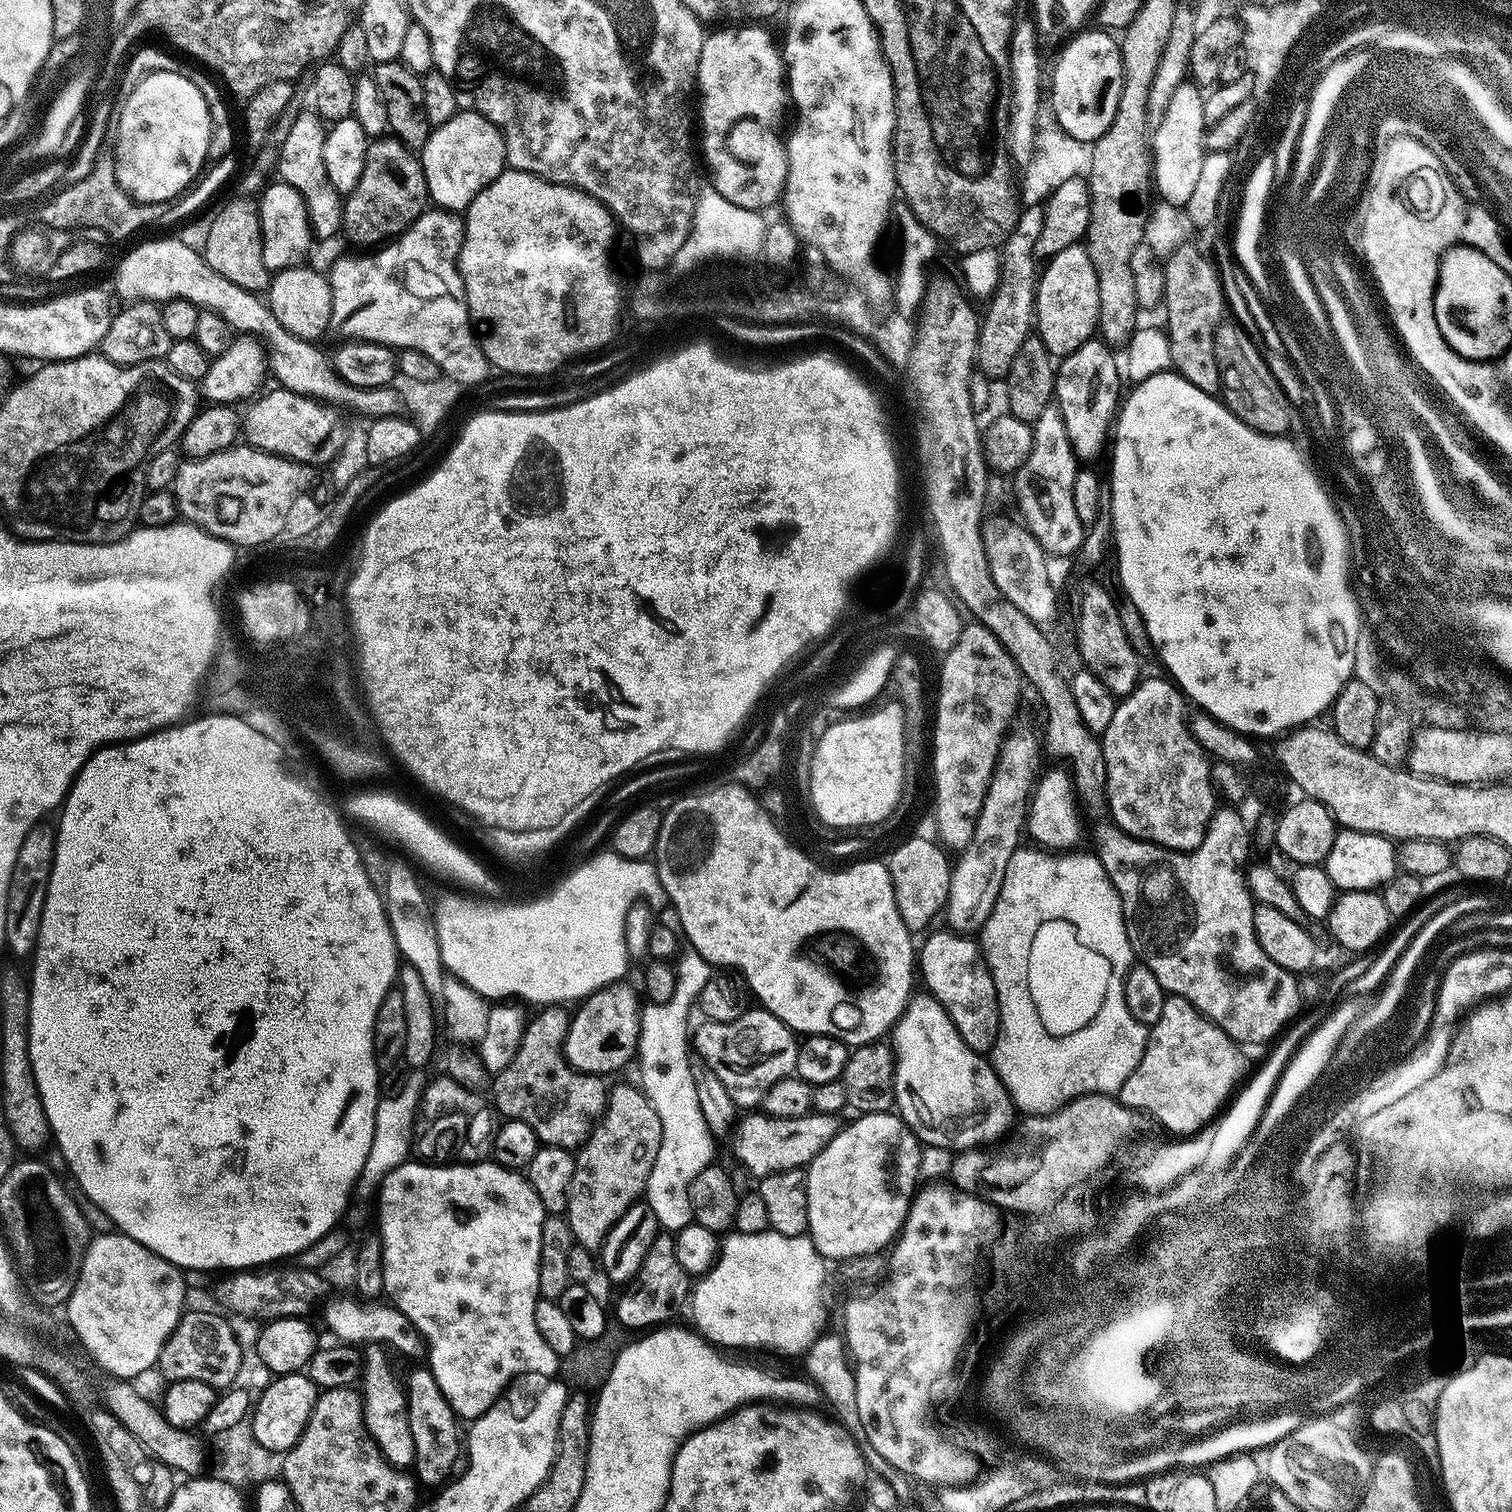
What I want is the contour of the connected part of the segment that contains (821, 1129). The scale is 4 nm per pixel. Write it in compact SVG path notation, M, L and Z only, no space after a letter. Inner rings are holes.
M756 1110L751 1114L744 1114L735 1121L732 1136L732 1152L736 1160L748 1172L753 1172L756 1178L769 1176L775 1172L785 1172L791 1168L804 1168L821 1150L834 1138L834 1134L840 1131L842 1124L836 1116L811 1111L802 1118L774 1118L763 1111Z

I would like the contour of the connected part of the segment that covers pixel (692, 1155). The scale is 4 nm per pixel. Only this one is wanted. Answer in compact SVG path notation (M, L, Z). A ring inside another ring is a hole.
M691 950L685 951L675 961L674 967L676 985L673 997L662 1005L651 1005L650 1011L652 1012L641 1011L640 1047L638 1049L638 1064L640 1060L638 1084L654 1106L654 1110L658 1114L658 1122L662 1122L662 1146L658 1146L658 1158L654 1158L654 1170L650 1170L646 1203L650 1206L650 1210L654 1210L654 1218L658 1218L661 1229L668 1234L681 1232L687 1224L693 1223L692 1207L690 1206L690 1182L694 1182L694 1178L698 1178L698 1174L702 1174L702 1170L706 1170L709 1164L717 1159L714 1142L716 1140L706 1126L706 1118L702 1118L702 1110L698 1106L698 1090L694 1090L694 1078L690 1074L690 1024L688 1028L688 1011L691 1008L693 1011L694 1005L702 994L702 986L706 986L706 982L710 982L714 968L713 965L708 964L700 955Z

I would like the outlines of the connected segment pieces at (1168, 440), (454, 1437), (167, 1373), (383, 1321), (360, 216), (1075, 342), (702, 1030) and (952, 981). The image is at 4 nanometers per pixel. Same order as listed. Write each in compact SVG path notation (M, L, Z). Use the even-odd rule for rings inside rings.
M1167 370L1167 371L1165 371L1165 372L1160 372L1160 373L1157 373L1157 374L1156 374L1156 375L1154 375L1154 376L1152 376L1152 377L1150 377L1150 378L1148 378L1148 379L1146 379L1146 380L1145 380L1145 381L1142 381L1142 382L1140 382L1140 383L1137 383L1137 384L1136 384L1136 385L1135 385L1135 387L1133 387L1133 388L1132 388L1132 389L1134 389L1134 390L1133 390L1133 392L1132 392L1132 393L1130 393L1130 394L1129 394L1129 396L1128 396L1128 393L1127 393L1127 396L1126 396L1126 399L1125 399L1125 400L1124 400L1124 401L1123 401L1123 404L1122 404L1122 409L1121 409L1121 410L1120 410L1120 411L1119 411L1119 414L1118 414L1118 417L1117 417L1117 418L1116 418L1116 419L1115 419L1115 422L1114 422L1114 441L1113 441L1113 442L1112 442L1112 443L1111 443L1111 446L1110 446L1110 452L1111 452L1111 448L1112 448L1112 476L1110 476L1110 483L1111 483L1111 486L1112 486L1112 492L1113 492L1113 508L1112 508L1112 539L1113 539L1113 541L1114 541L1114 550L1115 550L1115 548L1116 548L1116 564L1117 564L1117 566L1118 566L1118 567L1120 567L1120 584L1121 584L1121 586L1122 586L1122 587L1124 587L1124 592L1125 592L1125 594L1126 594L1126 595L1128 595L1128 600L1129 600L1129 602L1130 602L1130 603L1132 603L1132 604L1133 604L1133 606L1134 606L1134 607L1136 607L1136 608L1137 608L1137 610L1138 610L1138 611L1140 611L1140 620L1141 620L1141 622L1142 622L1142 623L1144 623L1144 632L1145 632L1145 634L1146 634L1146 635L1148 635L1148 640L1149 640L1149 642L1150 642L1150 643L1152 643L1152 644L1153 644L1153 646L1154 646L1154 647L1156 647L1156 652L1157 652L1157 654L1158 654L1158 655L1160 655L1160 660L1161 660L1161 662L1162 662L1162 663L1164 663L1164 668L1165 668L1165 670L1164 670L1164 669L1163 669L1163 671L1164 671L1164 672L1165 672L1165 673L1167 673L1167 675L1168 675L1168 676L1169 676L1169 677L1171 677L1171 679L1172 679L1172 680L1173 680L1173 681L1174 681L1174 683L1175 683L1175 685L1176 685L1176 687L1177 687L1177 688L1179 688L1179 689L1180 689L1180 691L1181 691L1181 692L1183 692L1183 693L1184 693L1184 695L1185 695L1185 697L1187 697L1187 699L1188 699L1188 700L1189 700L1189 701L1191 701L1191 703L1192 703L1192 700L1193 700L1193 702L1194 702L1194 703L1196 703L1196 704L1197 704L1197 705L1196 705L1196 706L1195 706L1195 707L1196 707L1196 708L1197 708L1197 709L1199 709L1199 711L1202 711L1202 712L1207 712L1207 713L1208 713L1208 715L1209 715L1209 716L1212 716L1212 717L1213 717L1213 718L1215 718L1215 719L1216 719L1216 721L1218 721L1218 723L1220 723L1220 724L1225 724L1225 726L1226 726L1226 727L1228 727L1228 728L1232 728L1232 729L1234 729L1234 730L1235 730L1235 731L1236 731L1236 732L1242 732L1242 733L1244 733L1244 735L1245 735L1245 736L1247 736L1247 737L1249 737L1249 738L1257 738L1257 737L1256 737L1256 736L1276 736L1276 735L1277 735L1277 736L1276 736L1276 737L1279 737L1279 736L1280 736L1280 735L1281 735L1281 734L1287 734L1287 733L1289 733L1289 732L1291 732L1291 731L1293 731L1293 730L1295 730L1295 729L1297 729L1297 728L1299 728L1299 727L1301 727L1301 726L1304 726L1304 725L1307 725L1307 724L1308 724L1308 723L1309 723L1309 722L1312 722L1312 721L1315 721L1315 720L1312 720L1312 719L1314 719L1314 718L1315 718L1315 716L1320 716L1320 715L1322 715L1322 714L1323 714L1323 712L1324 712L1324 715L1325 715L1325 713L1327 713L1327 712L1328 712L1328 711L1329 711L1329 709L1331 709L1331 707L1332 707L1332 704L1333 704L1333 702L1334 702L1334 701L1336 701L1336 696L1337 696L1337 695L1338 695L1338 693L1340 693L1340 691L1341 691L1341 690L1342 690L1342 686L1343 686L1343 685L1344 685L1344 684L1345 684L1345 683L1346 683L1346 681L1348 681L1348 680L1350 680L1350 679L1353 679L1353 676L1354 676L1354 673L1355 673L1355 672L1352 672L1352 671L1354 671L1354 670L1355 670L1355 668L1356 668L1356 650L1357 650L1357 651L1358 651L1358 645L1359 645L1359 644L1360 644L1360 642L1359 642L1359 640L1358 640L1358 630L1359 630L1359 628L1360 628L1360 620L1361 620L1361 601L1360 601L1360 600L1359 600L1359 599L1358 599L1358 592L1357 592L1357 589L1356 589L1356 588L1355 588L1355 587L1354 587L1354 584L1353 584L1353 588L1352 588L1352 578L1353 578L1353 582L1354 582L1354 566L1353 566L1353 564L1351 564L1351 563L1350 563L1350 561L1348 561L1348 560L1347 560L1347 558L1348 558L1348 557L1349 557L1349 556L1345 556L1345 553L1346 553L1346 552L1347 552L1347 550L1348 550L1348 548L1349 548L1349 547L1350 547L1350 541L1348 541L1348 532L1347 532L1347 530L1346 530L1346 529L1344 529L1344 520L1343 520L1343 518L1342 518L1342 517L1340 517L1340 512L1339 512L1339 510L1338 510L1338 509L1340 509L1340 508L1339 508L1339 507L1337 507L1337 505L1336 505L1336 504L1335 504L1335 503L1334 503L1334 500L1333 500L1333 498L1332 498L1332 496L1331 496L1331 495L1330 495L1330 492L1329 492L1329 489L1328 489L1328 488L1327 488L1327 487L1325 487L1325 485L1324 485L1324 484L1323 484L1323 483L1320 483L1320 481L1319 481L1319 480L1317 480L1317 479L1313 479L1313 475L1314 475L1314 472L1315 472L1315 469L1313 469L1313 468L1312 468L1312 467L1311 467L1311 465L1310 465L1310 464L1309 464L1309 461L1308 461L1308 460L1307 460L1307 459L1306 459L1306 457L1305 457L1305 455L1304 455L1304 454L1303 454L1303 453L1302 453L1302 451L1301 451L1301 449L1300 449L1300 448L1298 448L1298 447L1297 447L1297 445L1296 445L1296 444L1295 444L1295 443L1293 443L1293 441L1292 441L1292 440L1291 440L1291 439L1288 439L1288 438L1285 438L1285 437L1282 437L1282 436L1267 436L1267 435L1266 435L1266 434L1262 434L1262 433L1261 433L1261 432L1259 432L1259 431L1258 431L1258 430L1254 430L1254 429L1253 429L1253 428L1251 428L1251 427L1250 427L1250 426L1246 426L1246 422L1242 422L1242 421L1241 421L1241 420L1240 420L1240 419L1238 419L1238 418L1237 418L1237 416L1236 416L1236 415L1234 415L1234 414L1233 414L1233 413L1232 413L1232 411L1230 411L1230 409L1228 409L1228 408L1227 408L1227 406L1225 406L1225 405L1224 405L1224 402L1223 402L1223 399L1220 399L1220 398L1217 398L1217 397L1216 397L1216 396L1215 396L1215 395L1213 395L1213 393L1211 393L1211 392L1203 392L1203 391L1202 391L1202 390L1198 390L1198 386L1190 386L1190 382L1186 382L1186 378L1182 378L1182 377L1181 377L1181 376L1179 376L1179 375L1178 375L1178 373L1176 373L1176 371L1174 371L1174 370Z
M427 1366L412 1368L402 1380L404 1401L408 1407L410 1434L414 1438L414 1476L421 1485L431 1490L439 1489L448 1483L457 1471L456 1459L462 1456L462 1428L458 1423L456 1411L446 1402L446 1394L438 1386L434 1374ZM453 1471L453 1472L452 1472ZM452 1472L452 1473L451 1473ZM424 1483L424 1484L423 1484Z
M185 1311L178 1326L166 1338L162 1354L158 1361L158 1372L165 1376L165 1381L197 1380L206 1382L217 1390L227 1390L236 1383L236 1375L242 1364L242 1350L229 1321L224 1320L219 1311L194 1313Z
M355 1293L342 1294L330 1299L322 1314L327 1328L341 1343L353 1346L381 1344L412 1356L422 1350L422 1337L416 1327L390 1302L376 1298L365 1298Z
M395 138L373 139L368 145L362 179L342 204L342 236L352 244L383 245L405 232L429 204L419 155Z
M1083 243L1066 246L1066 250L1054 254L1045 264L1036 290L1034 328L1046 350L1053 357L1063 358L1097 335L1100 327L1098 274Z
M752 1006L730 1022L704 1020L697 1028L695 1025L694 1052L718 1074L737 1109L752 1110L763 1105L766 1090L770 1090L774 1082L795 1073L798 1036L762 1006Z
M929 931L923 937L924 945L921 943L918 948L919 979L924 979L928 987L925 989L946 1010L958 1034L962 1034L966 1046L981 1054L991 1053L1000 1029L998 994L994 990L992 972L984 961L979 943L971 935L947 931Z

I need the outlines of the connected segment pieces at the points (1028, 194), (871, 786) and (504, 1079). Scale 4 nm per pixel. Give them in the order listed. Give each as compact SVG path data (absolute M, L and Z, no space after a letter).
M1044 94L1034 112L1034 138L1032 154L1024 170L1020 200L1024 206L1042 204L1052 192L1068 180L1084 178L1092 169L1091 144L1072 139L1061 128L1054 111L1053 98Z
M890 702L870 711L832 722L812 754L808 799L817 819L828 826L879 820L896 800L900 786L903 706Z
M548 1006L540 1012L536 1017L529 1019L524 1026L524 1033L522 1034L522 1042L518 1046L518 1054L514 1054L514 1058L510 1058L510 1066L506 1066L506 1070L495 1073L494 1080L496 1080L496 1085L493 1086L492 1092L496 1095L496 1100L494 1099L494 1108L497 1113L501 1112L501 1117L510 1120L521 1120L526 1122L526 1126L530 1126L538 1134L541 1145L551 1146L554 1148L566 1148L569 1150L579 1149L580 1145L583 1144L584 1139L587 1138L588 1133L592 1131L592 1125L600 1119L600 1113L604 1111L604 1103L608 1100L608 1088L605 1081L599 1076L593 1076L586 1072L578 1072L575 1068L568 1065L568 1059L564 1057L564 1039L568 1033L568 1021L570 1019L569 1013L560 1006Z

